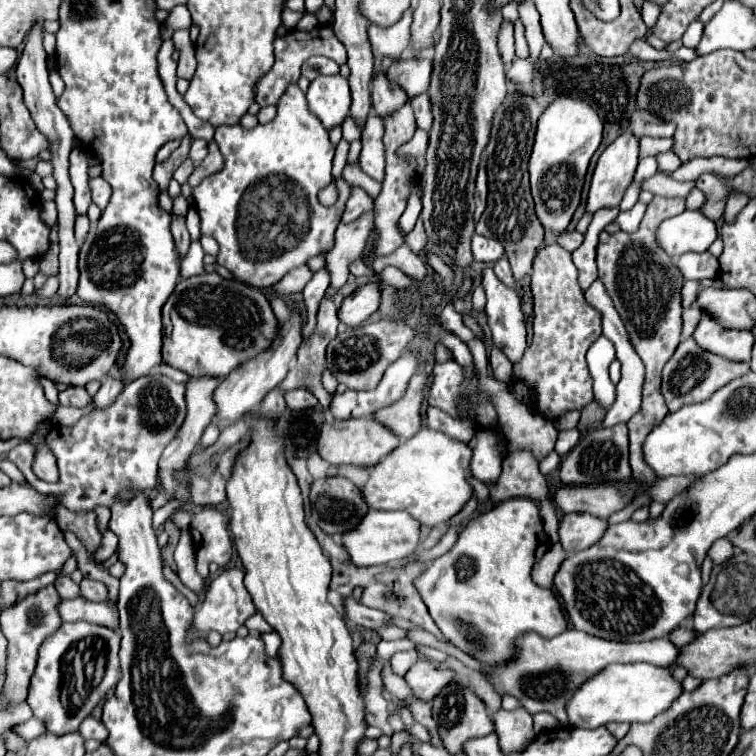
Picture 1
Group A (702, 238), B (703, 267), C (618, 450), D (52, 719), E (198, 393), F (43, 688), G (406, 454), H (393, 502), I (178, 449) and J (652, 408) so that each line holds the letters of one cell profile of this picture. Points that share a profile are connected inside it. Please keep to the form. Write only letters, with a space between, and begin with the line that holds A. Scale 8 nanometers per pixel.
A
B
C
D F
E I
G H
J

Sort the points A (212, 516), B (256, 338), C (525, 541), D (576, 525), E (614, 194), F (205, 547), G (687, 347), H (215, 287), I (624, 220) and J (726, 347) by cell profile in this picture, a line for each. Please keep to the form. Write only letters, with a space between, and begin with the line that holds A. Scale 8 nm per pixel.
A F
B H
C
D
E
G
I
J

